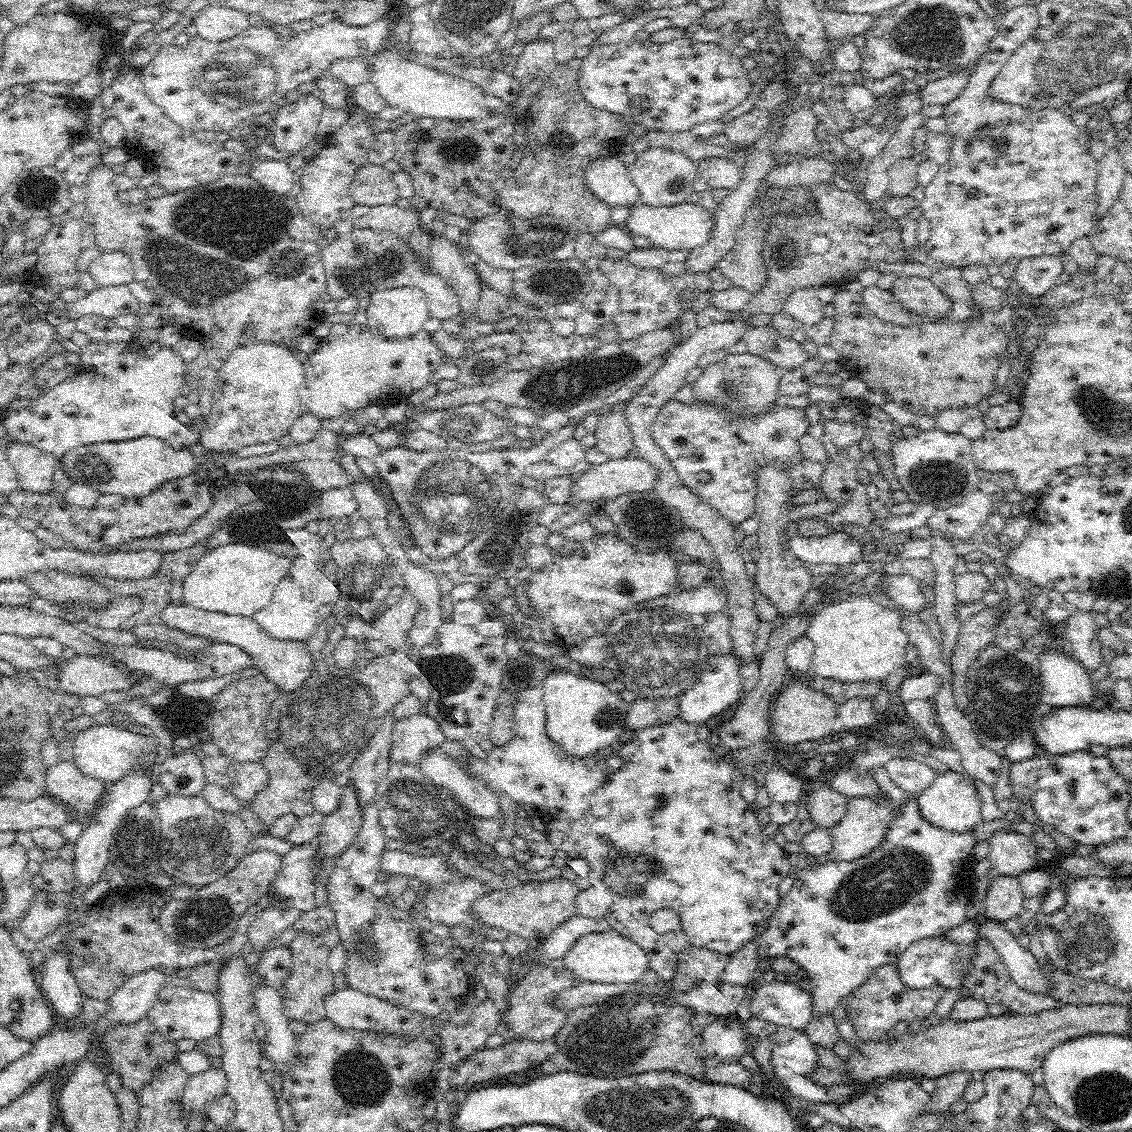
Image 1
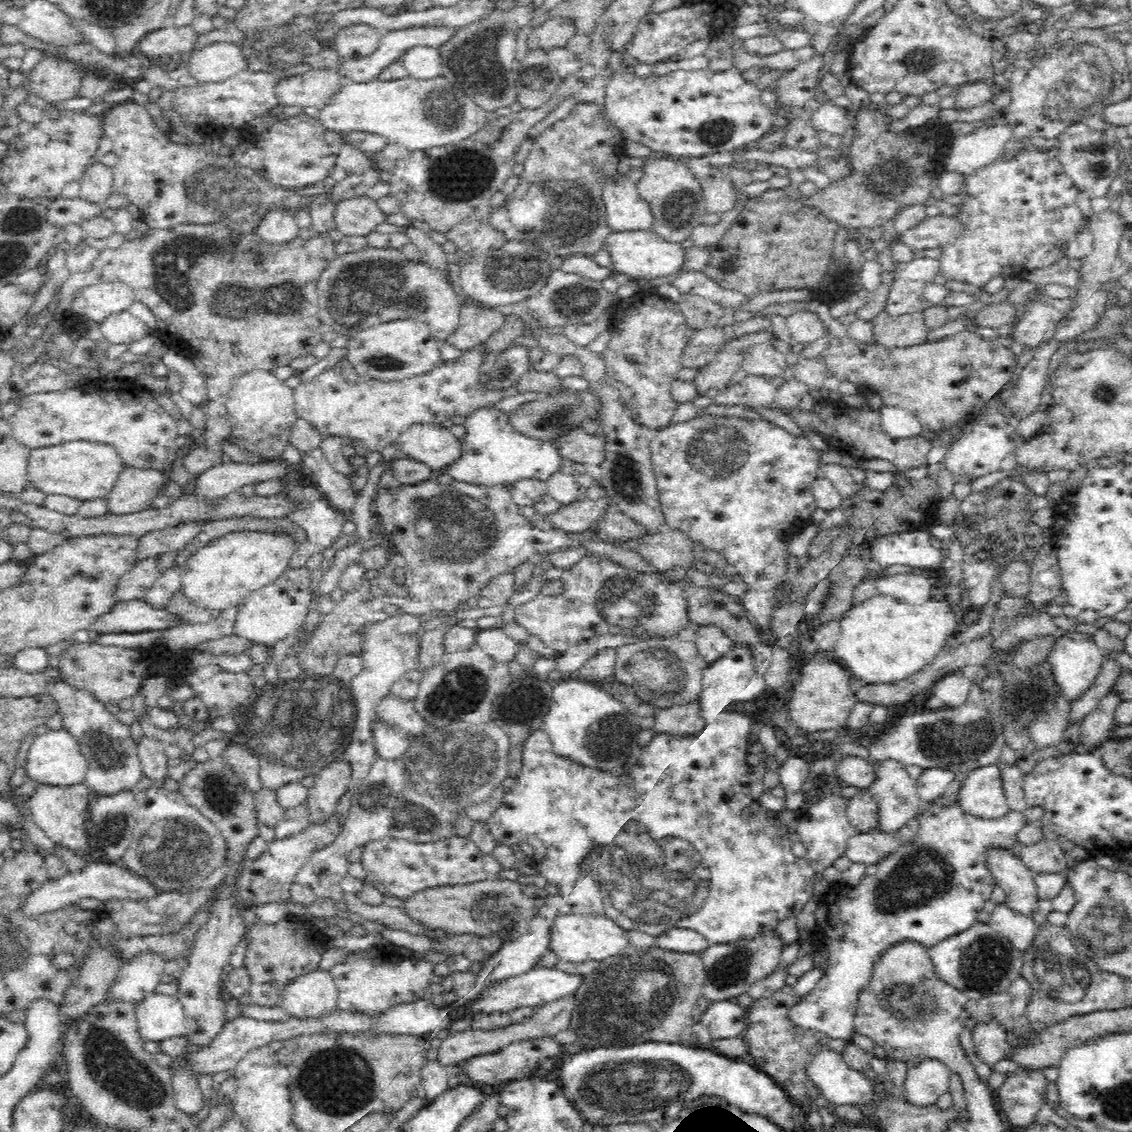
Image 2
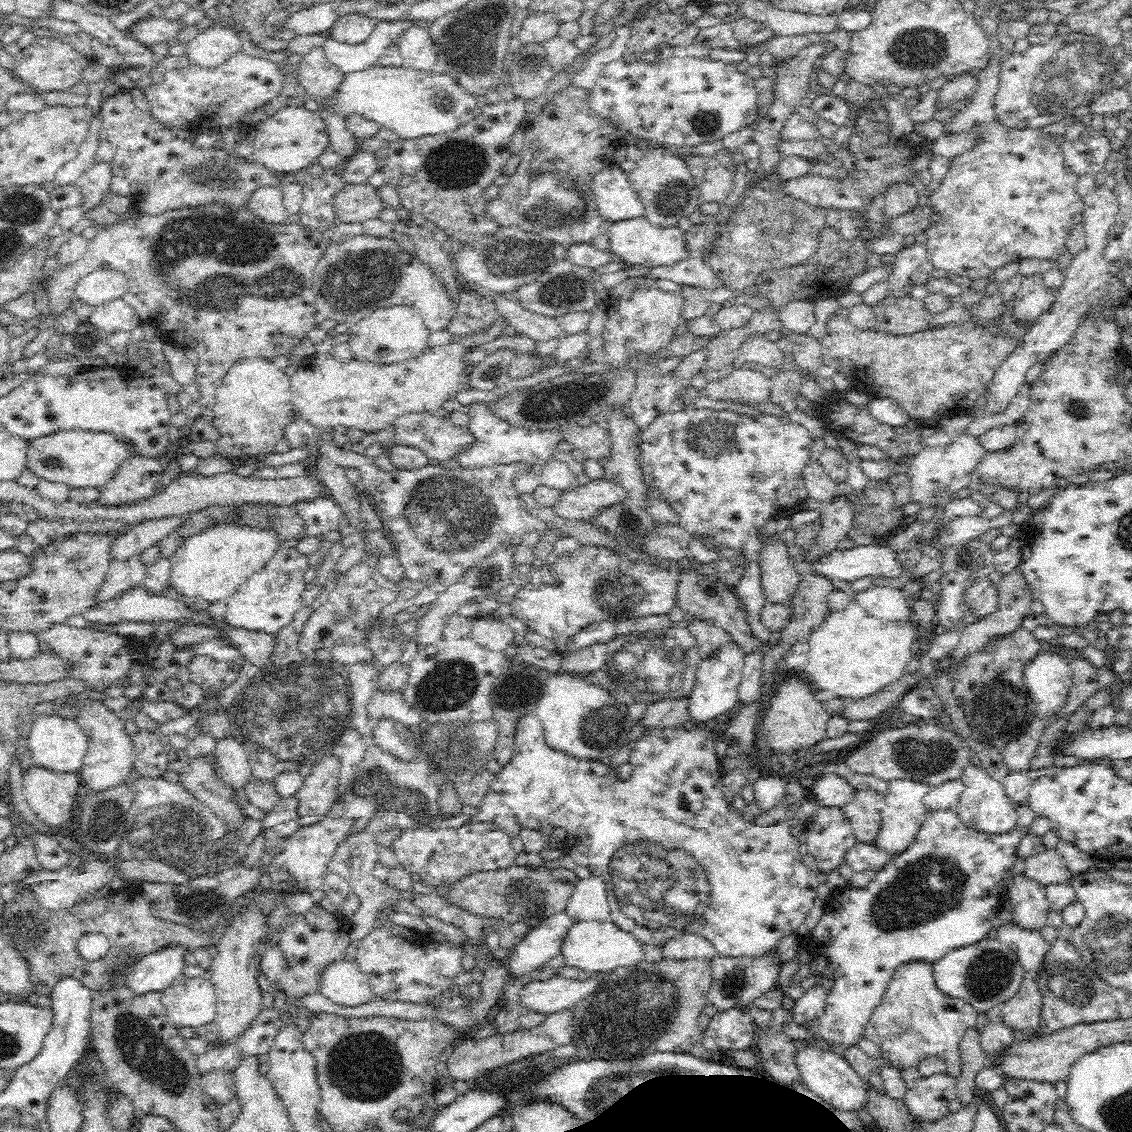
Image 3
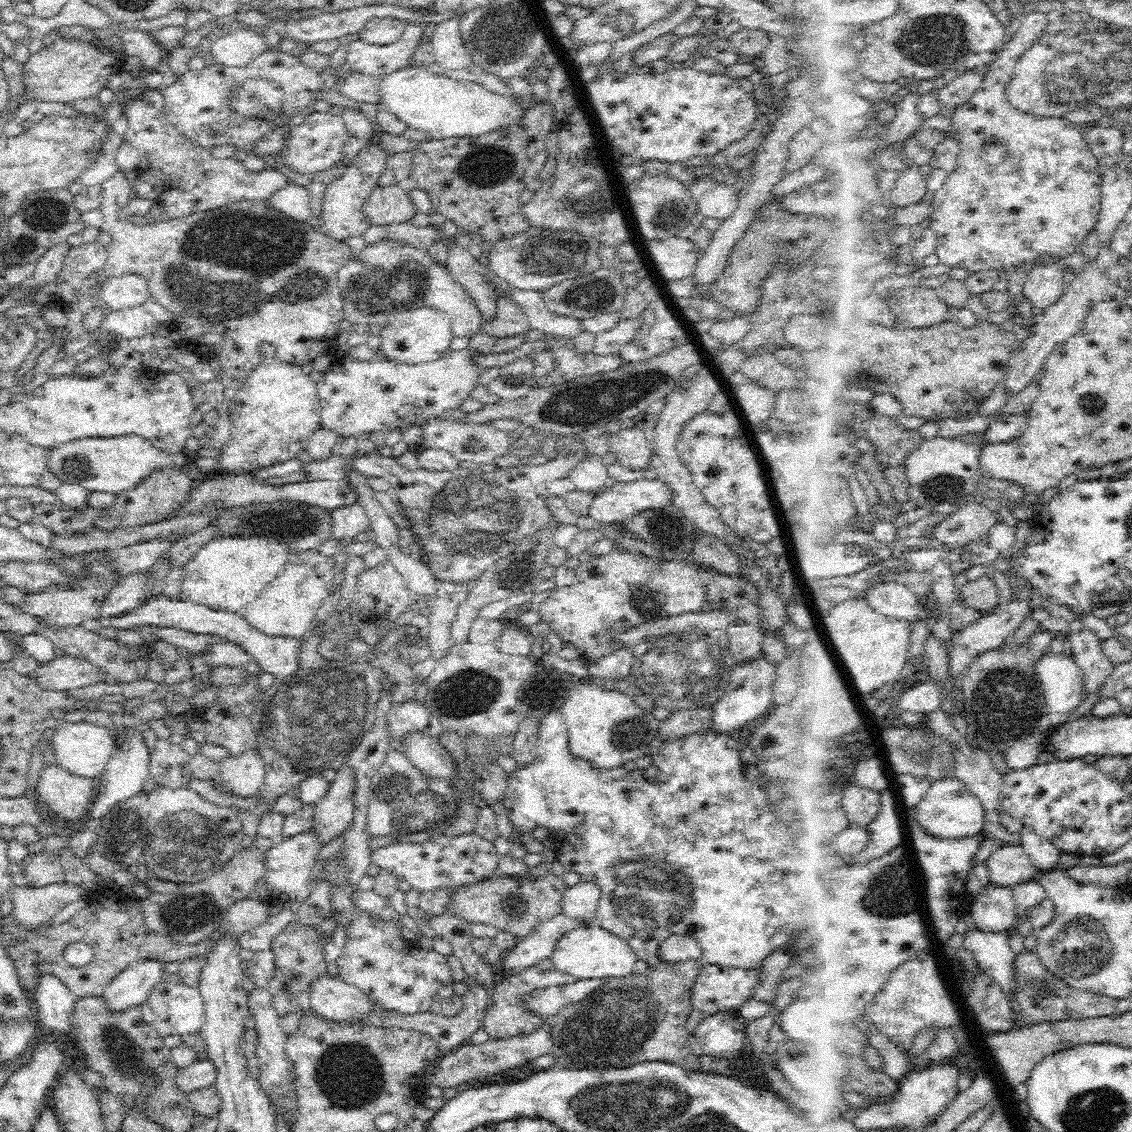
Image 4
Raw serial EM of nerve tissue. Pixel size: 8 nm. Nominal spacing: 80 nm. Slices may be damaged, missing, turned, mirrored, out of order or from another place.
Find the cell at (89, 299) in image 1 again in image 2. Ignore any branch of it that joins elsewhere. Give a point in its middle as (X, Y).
(124, 329)

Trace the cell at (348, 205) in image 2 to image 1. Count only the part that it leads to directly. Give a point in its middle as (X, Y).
(374, 186)

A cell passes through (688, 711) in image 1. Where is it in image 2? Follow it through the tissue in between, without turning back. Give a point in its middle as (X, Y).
(725, 684)

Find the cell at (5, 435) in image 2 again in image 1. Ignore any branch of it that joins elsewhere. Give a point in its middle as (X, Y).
(34, 469)

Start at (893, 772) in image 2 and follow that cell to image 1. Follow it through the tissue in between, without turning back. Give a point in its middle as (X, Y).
(865, 829)

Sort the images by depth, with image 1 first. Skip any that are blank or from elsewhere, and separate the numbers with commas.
1, 4, 3, 2

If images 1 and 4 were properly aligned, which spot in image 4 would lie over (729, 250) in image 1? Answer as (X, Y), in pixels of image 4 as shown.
(724, 279)

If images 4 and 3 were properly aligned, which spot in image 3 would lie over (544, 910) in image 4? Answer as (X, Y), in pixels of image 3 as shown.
(558, 902)

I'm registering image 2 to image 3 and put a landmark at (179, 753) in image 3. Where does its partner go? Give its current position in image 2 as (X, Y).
(186, 765)

